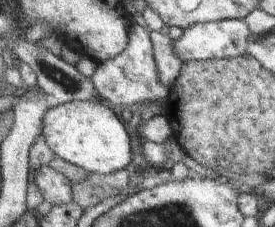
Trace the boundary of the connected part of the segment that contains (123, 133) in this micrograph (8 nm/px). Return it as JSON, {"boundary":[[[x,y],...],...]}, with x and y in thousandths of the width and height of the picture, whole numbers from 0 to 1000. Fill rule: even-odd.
{"boundary":[[[338,445],[218,458],[167,493],[153,590],[175,648],[236,709],[331,767],[396,771],[484,709],[484,634],[462,559],[396,471]]]}

